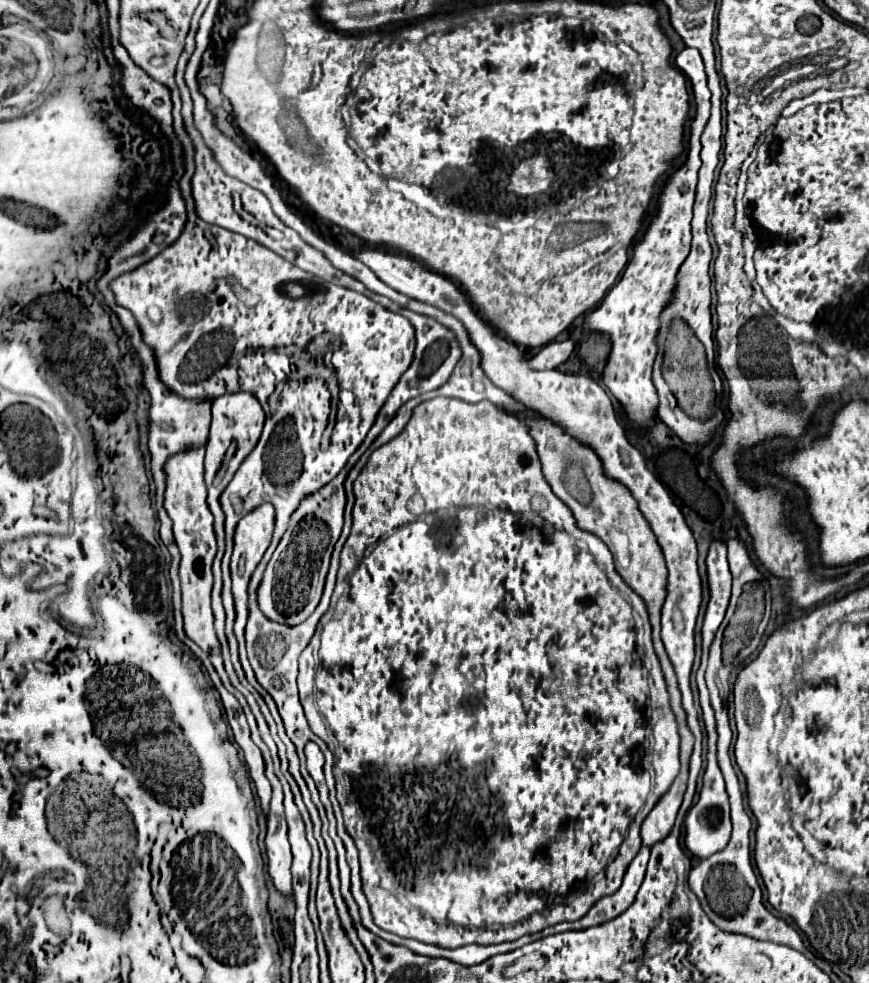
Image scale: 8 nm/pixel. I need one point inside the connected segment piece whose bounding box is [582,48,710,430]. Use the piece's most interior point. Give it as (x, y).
(630, 314)

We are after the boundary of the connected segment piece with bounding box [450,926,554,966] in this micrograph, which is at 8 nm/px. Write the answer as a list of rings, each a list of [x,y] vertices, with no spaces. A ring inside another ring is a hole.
[[[548,926],[542,932],[536,932],[536,934],[530,934],[530,936],[522,936],[514,942],[502,942],[502,944],[492,944],[492,946],[478,946],[478,944],[460,946],[460,948],[454,948],[454,952],[450,952],[450,960],[458,962],[458,964],[464,964],[464,966],[474,966],[474,964],[480,964],[494,954],[512,952],[516,948],[522,948],[522,946],[526,946],[530,942],[536,942],[536,940],[540,940],[544,936],[550,936],[550,934],[554,934],[554,926]]]

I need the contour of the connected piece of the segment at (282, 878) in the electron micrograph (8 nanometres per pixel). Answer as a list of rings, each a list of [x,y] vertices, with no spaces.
[[[266,834],[266,852],[268,852],[268,872],[274,880],[274,886],[278,888],[278,892],[292,896],[290,876],[286,876],[286,858],[292,858],[288,836]]]

